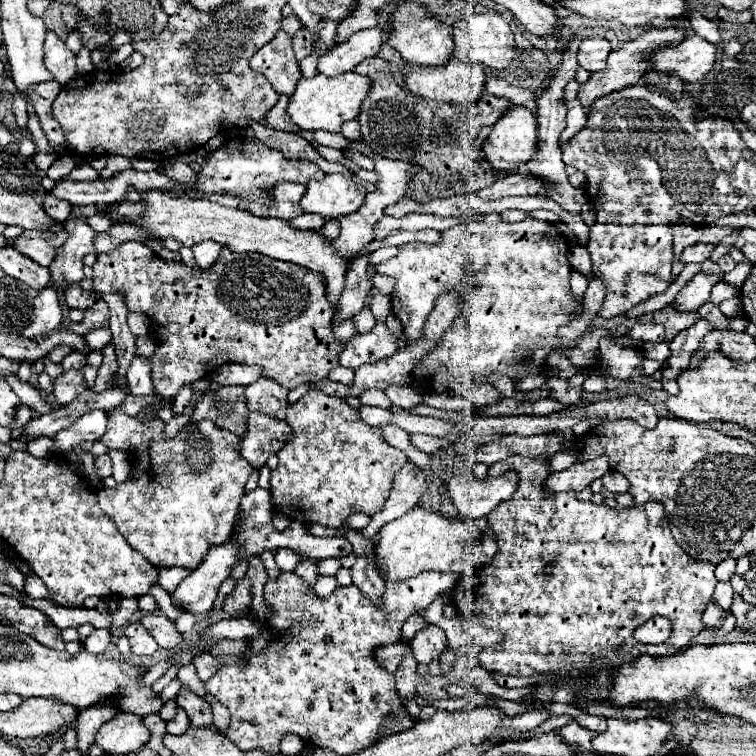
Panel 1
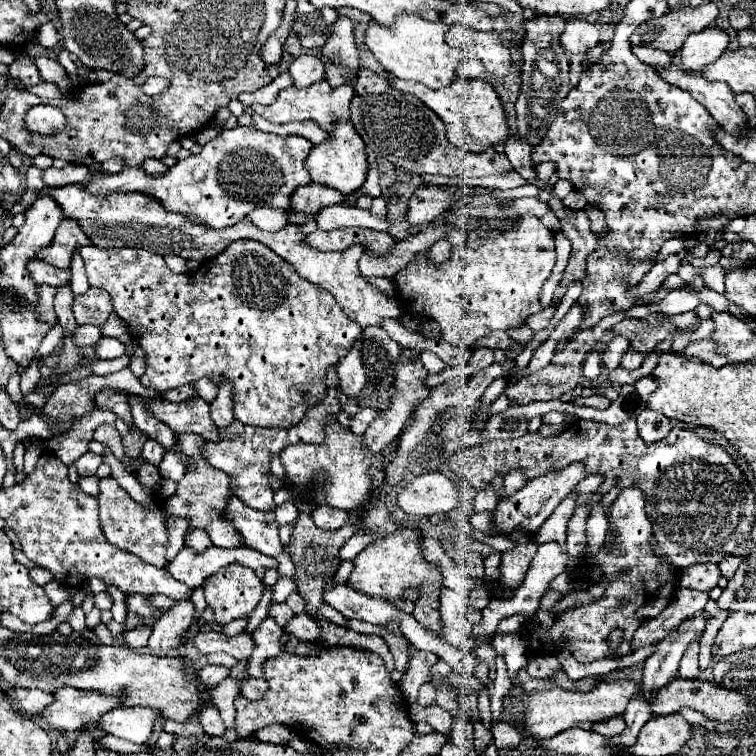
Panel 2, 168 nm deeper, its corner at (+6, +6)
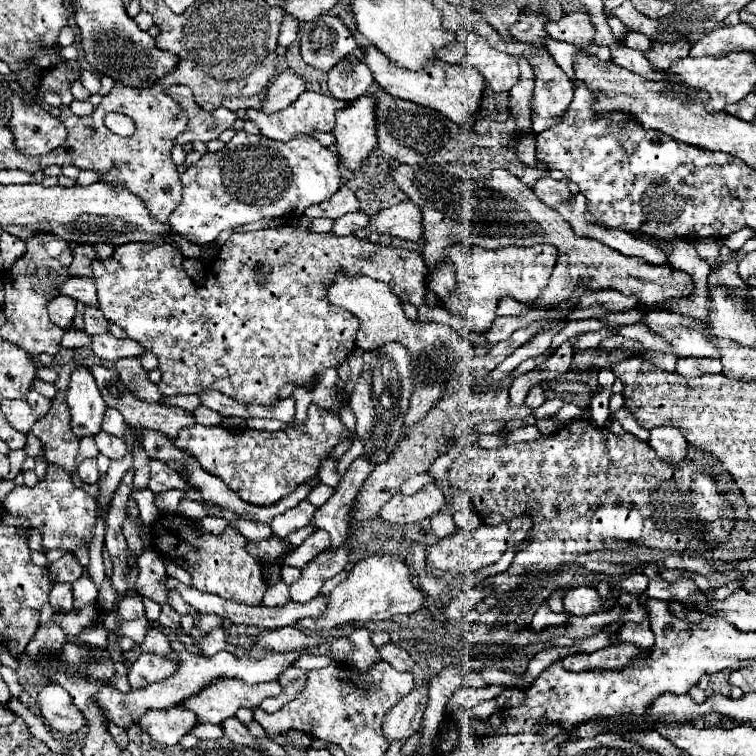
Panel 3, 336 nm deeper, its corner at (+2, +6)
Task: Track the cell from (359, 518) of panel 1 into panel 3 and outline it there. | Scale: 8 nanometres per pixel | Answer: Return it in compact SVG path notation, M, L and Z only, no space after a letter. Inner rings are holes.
M317 530L315 534L311 534L293 554L289 554L285 558L287 566L295 566L295 568L302 569L308 564L318 553L323 552L329 548L329 538L325 530Z

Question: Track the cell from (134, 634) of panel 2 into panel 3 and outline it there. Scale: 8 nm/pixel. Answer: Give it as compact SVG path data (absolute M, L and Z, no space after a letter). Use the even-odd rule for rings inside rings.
M151 628L143 646L141 646L143 652L147 654L159 654L159 656L169 656L171 654L171 646L169 646L169 640L165 634L161 634L159 630Z

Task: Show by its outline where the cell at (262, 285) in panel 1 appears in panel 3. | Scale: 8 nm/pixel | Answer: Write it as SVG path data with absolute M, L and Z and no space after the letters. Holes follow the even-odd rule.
M277 226L277 228L265 228L265 230L257 230L257 232L235 232L231 234L229 242L223 246L223 250L217 254L217 258L213 260L213 264L209 266L207 274L205 274L205 282L203 286L195 284L187 272L183 270L183 256L181 252L173 246L173 244L161 244L155 246L151 242L129 242L123 246L117 246L115 254L111 258L107 258L107 262L95 262L93 266L93 278L97 282L97 294L99 294L99 306L105 314L107 320L119 324L129 338L137 340L145 350L151 350L157 360L159 360L159 370L163 374L161 382L159 382L159 390L165 396L177 396L177 394L201 394L205 390L219 390L221 394L227 394L239 402L245 404L275 404L277 402L277 390L283 384L307 384L307 382L315 382L327 368L337 368L339 364L343 364L349 354L355 348L355 334L359 330L359 318L353 316L351 312L333 306L327 300L327 288L333 282L335 274L349 274L349 276L369 276L369 278L377 278L385 284L391 284L395 296L399 300L405 300L413 306L423 306L425 304L425 276L427 276L427 266L423 262L423 258L413 252L413 250L403 250L403 248L393 248L393 246L381 246L381 244L371 244L369 240L359 240L355 236L333 236L333 234L313 234L307 232L303 228L291 228L291 226Z

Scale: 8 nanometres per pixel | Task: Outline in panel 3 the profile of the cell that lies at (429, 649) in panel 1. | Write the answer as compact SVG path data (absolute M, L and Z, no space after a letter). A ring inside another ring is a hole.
M427 684L415 688L407 698L403 698L395 708L387 712L383 718L383 736L393 740L407 740L413 736L419 726L427 704Z

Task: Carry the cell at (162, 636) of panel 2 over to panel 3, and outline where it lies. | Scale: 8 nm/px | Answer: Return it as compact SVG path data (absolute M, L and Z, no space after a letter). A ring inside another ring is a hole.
M177 652L171 654L171 658L159 658L157 654L141 654L131 670L129 670L129 684L131 688L145 688L153 682L159 682L175 672L177 666Z

